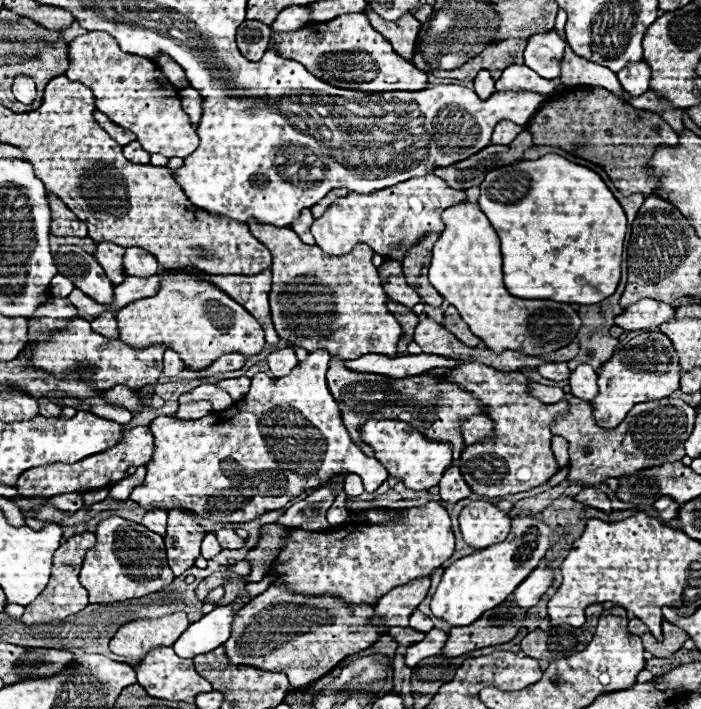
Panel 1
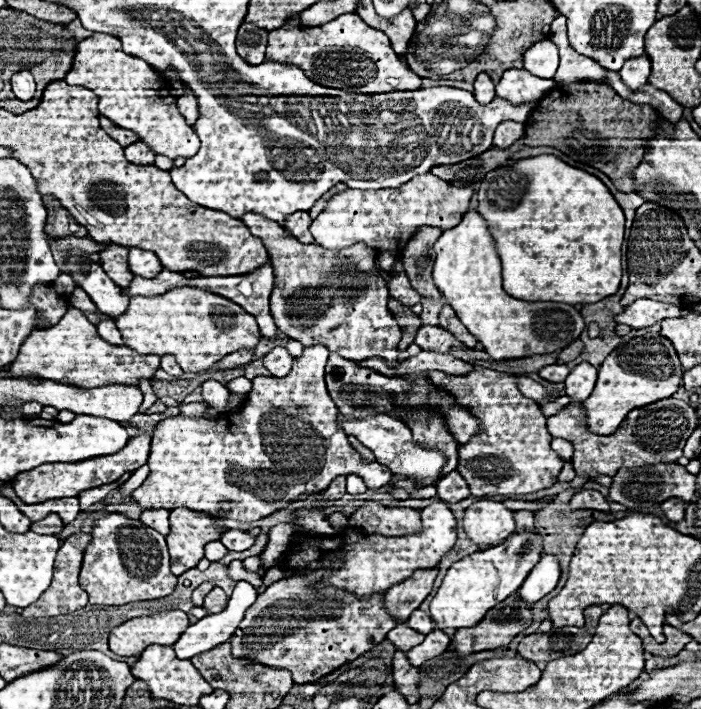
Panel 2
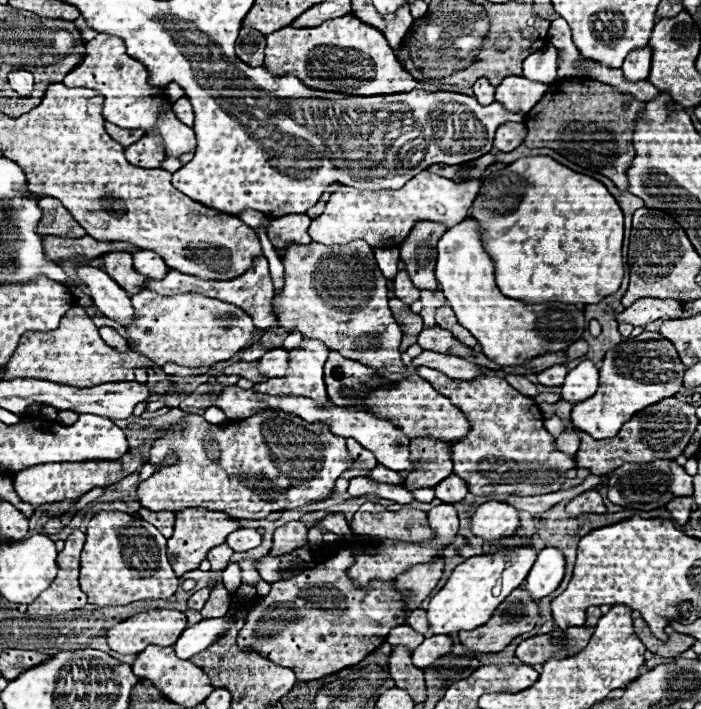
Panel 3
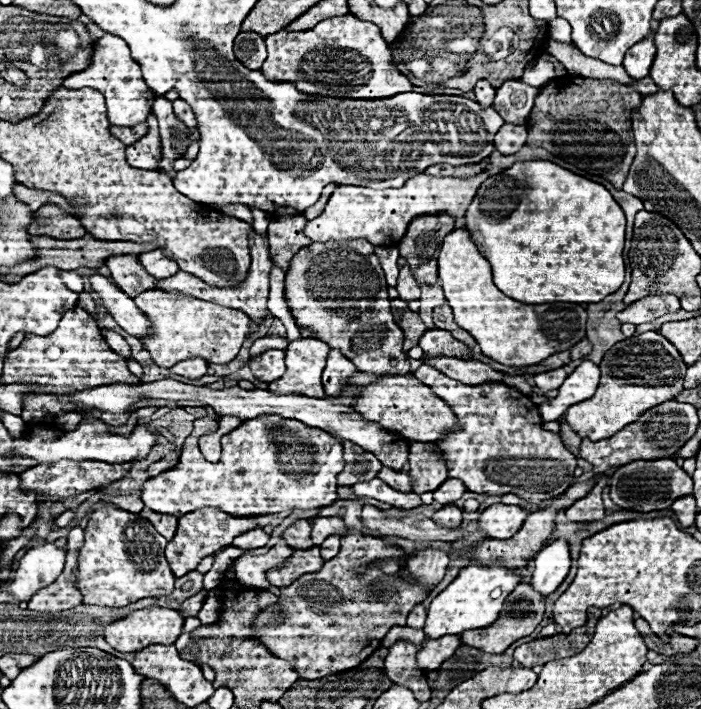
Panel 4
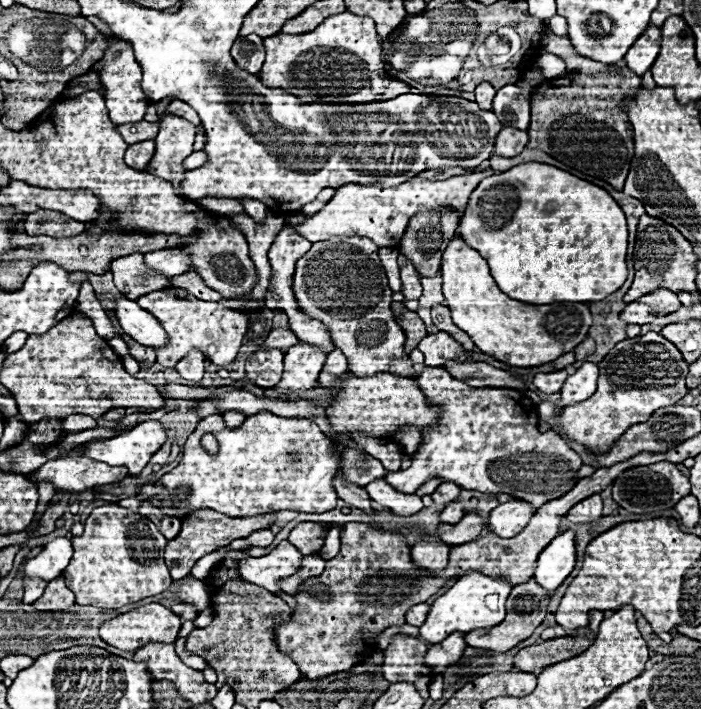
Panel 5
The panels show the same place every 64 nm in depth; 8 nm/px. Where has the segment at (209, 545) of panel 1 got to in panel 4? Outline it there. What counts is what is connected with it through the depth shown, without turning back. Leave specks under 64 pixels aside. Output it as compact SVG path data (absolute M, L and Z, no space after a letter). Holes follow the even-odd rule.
M228 546L228 548L224 548L218 556L216 556L216 560L214 560L214 566L212 566L212 572L220 572L220 574L224 574L226 572L226 568L240 556L240 554L246 554L246 552L242 552L240 548L232 548L232 546Z

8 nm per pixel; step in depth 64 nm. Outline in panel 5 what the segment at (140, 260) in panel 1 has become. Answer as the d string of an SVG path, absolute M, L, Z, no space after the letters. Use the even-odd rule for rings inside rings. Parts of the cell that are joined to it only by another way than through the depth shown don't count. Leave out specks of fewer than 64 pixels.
M168 248L168 250L160 250L156 254L146 254L144 258L146 258L148 266L168 274L168 278L174 278L176 274L184 274L192 268L190 254L186 250L178 250L178 248Z

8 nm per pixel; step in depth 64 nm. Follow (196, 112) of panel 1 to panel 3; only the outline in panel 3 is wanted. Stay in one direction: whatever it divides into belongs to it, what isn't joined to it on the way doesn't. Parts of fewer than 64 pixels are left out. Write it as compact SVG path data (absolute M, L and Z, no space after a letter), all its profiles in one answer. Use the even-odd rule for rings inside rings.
M180 98L172 104L174 114L180 118L180 122L184 122L186 126L194 126L194 112L192 112L192 104L188 104L188 98Z

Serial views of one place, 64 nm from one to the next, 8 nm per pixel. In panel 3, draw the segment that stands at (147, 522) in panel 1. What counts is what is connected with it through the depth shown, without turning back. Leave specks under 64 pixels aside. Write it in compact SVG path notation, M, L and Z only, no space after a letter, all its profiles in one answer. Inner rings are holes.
M142 508L142 510L138 512L138 516L144 518L146 522L150 522L152 526L156 526L162 536L166 536L166 538L172 536L172 532L174 532L174 514L168 514L168 512L156 514L156 512L152 512L152 510L144 510L144 508Z

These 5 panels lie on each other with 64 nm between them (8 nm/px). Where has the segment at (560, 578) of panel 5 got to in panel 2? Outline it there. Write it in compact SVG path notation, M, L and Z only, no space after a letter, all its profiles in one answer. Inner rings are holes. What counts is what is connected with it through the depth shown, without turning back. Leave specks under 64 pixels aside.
M544 552L538 564L528 574L528 578L522 582L518 592L528 604L534 604L546 594L550 594L556 588L558 580L560 580L560 562L556 556Z

